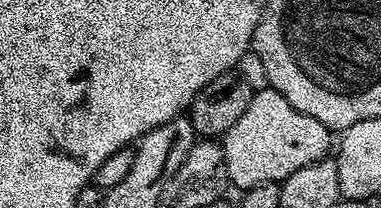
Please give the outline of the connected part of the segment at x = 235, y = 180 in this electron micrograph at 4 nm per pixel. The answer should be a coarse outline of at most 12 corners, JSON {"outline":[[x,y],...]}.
{"outline":[[280,92],[254,93],[220,145],[229,185],[281,184],[332,134]]}

